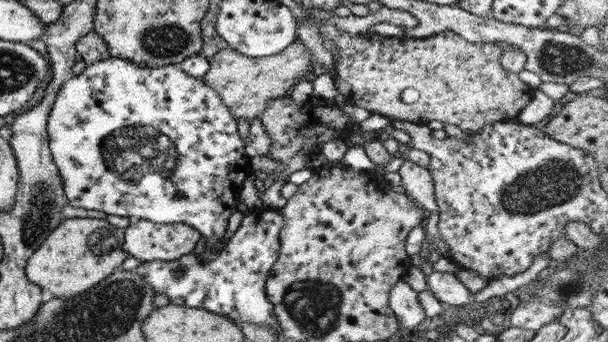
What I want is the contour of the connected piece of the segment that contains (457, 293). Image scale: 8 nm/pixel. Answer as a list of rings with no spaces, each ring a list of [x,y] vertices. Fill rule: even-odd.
[[[433,271],[425,278],[425,283],[426,291],[429,291],[441,306],[462,307],[471,302],[469,291],[453,273]]]

